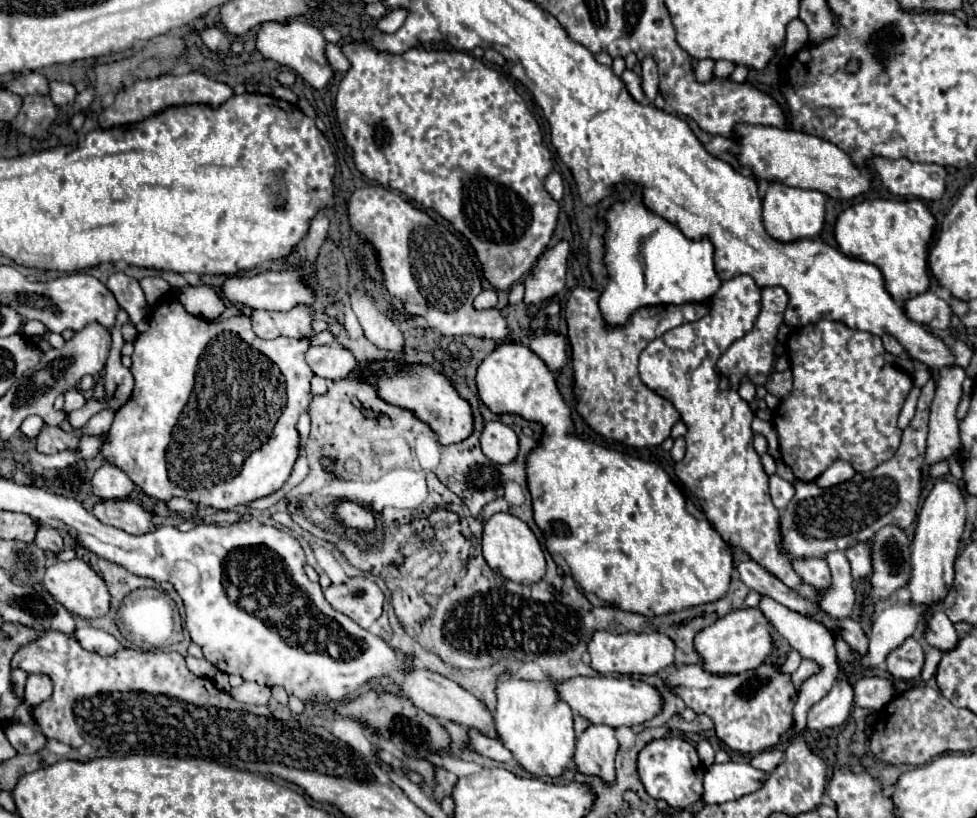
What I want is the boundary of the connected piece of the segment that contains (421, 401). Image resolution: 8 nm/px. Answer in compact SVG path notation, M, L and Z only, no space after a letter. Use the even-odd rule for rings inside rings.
M366 363L364 371L368 379L378 385L378 393L384 401L414 411L418 419L430 423L430 427L438 433L440 443L444 445L458 443L472 433L470 405L464 399L460 399L450 381L444 375L436 373L434 369L424 365L404 367L398 363Z

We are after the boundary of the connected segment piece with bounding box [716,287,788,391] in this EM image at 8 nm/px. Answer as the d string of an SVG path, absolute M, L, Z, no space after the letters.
M764 287L762 289L762 313L758 315L752 331L748 331L742 339L734 341L728 351L718 359L716 371L722 377L728 377L730 389L738 391L744 377L750 377L754 385L764 385L774 369L774 345L778 327L784 323L784 311L788 307L788 293L782 287Z

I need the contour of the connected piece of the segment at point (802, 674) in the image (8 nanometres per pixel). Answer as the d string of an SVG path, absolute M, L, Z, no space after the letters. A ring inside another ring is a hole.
M802 659L802 663L800 663L800 667L792 673L792 683L794 683L794 687L800 687L800 683L806 679L806 677L810 677L810 675L814 675L818 671L818 667L816 667L816 663L814 661L808 661L808 659Z

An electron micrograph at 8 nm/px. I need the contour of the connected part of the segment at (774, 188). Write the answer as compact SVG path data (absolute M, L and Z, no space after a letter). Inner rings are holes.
M768 183L762 201L762 219L766 231L778 241L818 237L824 225L824 195L812 189L790 189L782 183Z

